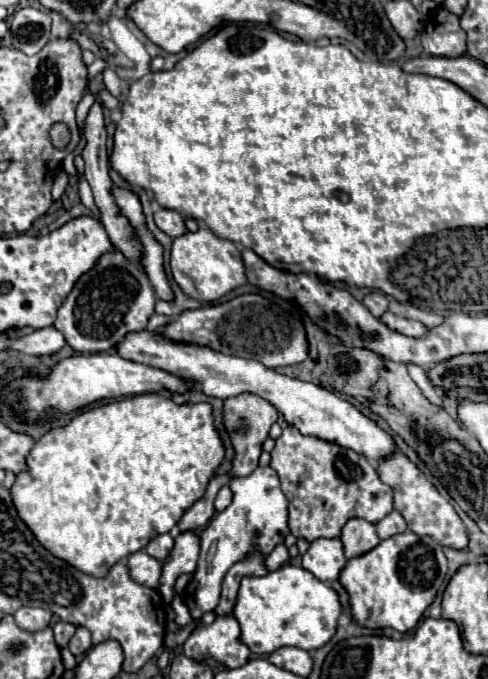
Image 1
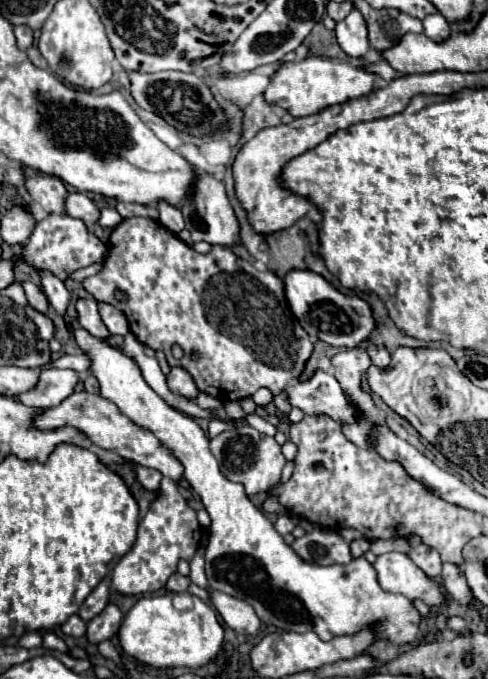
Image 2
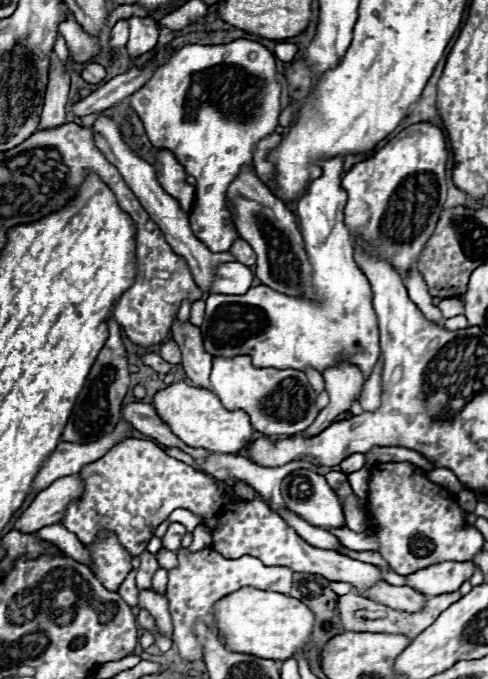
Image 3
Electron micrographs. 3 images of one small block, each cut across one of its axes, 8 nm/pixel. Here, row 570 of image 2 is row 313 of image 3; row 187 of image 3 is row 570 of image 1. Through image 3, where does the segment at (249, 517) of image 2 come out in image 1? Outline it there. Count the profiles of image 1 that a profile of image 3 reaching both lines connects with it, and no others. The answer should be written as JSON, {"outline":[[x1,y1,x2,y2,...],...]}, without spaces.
{"outline":[[318,538,302,556,302,566,322,582,338,580,344,564,346,556,342,554,342,542,338,538]]}

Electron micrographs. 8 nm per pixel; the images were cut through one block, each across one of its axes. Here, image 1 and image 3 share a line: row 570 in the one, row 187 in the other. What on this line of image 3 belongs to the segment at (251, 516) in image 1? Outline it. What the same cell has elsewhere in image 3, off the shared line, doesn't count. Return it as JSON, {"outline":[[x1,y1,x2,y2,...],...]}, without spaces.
{"outline":[[234,40,230,44,212,44,212,46,200,46,200,44,188,44,180,50,176,50,168,60,166,64,160,64,154,74,150,76,150,80,130,96,130,108,142,118,144,122,144,128,146,128,146,134,150,138,150,142,156,146,156,148,166,148,166,150,172,150,178,158,178,162,186,168,186,174,196,178,196,196,194,196,194,204,192,204,192,210,190,210,190,228,194,232,194,236,198,240,202,240,212,252,228,252,232,242,238,238,238,232,232,230,228,226,228,218,230,218,230,212,226,208,226,190,230,186,230,182,236,178,236,174,240,172,240,166,244,164,250,164,252,162,252,146,274,132,276,124,278,124,278,114,280,114,280,82,276,80,276,62,274,62,274,54,264,48,262,44,258,42,250,42,250,40]]}

